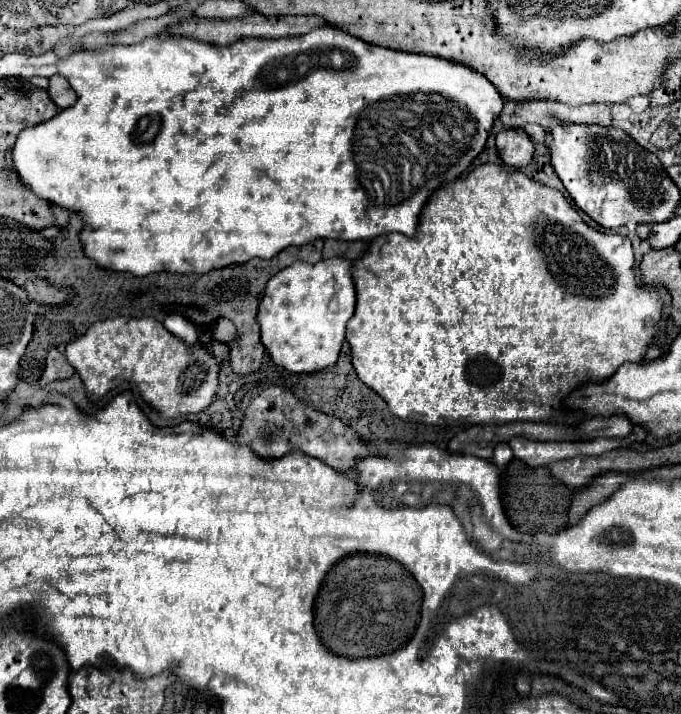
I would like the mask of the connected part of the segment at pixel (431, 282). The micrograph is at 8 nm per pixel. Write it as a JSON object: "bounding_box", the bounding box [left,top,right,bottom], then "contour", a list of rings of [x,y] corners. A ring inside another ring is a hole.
{"bounding_box":[347,164,661,424],"contour":[[[497,164],[477,166],[463,180],[455,180],[437,188],[431,200],[419,214],[419,228],[413,238],[393,234],[375,238],[367,252],[353,262],[353,280],[357,290],[357,308],[347,322],[347,342],[351,346],[351,362],[363,384],[373,388],[387,404],[389,410],[401,420],[423,424],[507,424],[507,422],[545,422],[565,412],[563,400],[571,390],[579,388],[587,380],[605,380],[611,372],[625,362],[645,360],[647,346],[657,334],[657,322],[661,318],[661,298],[655,288],[639,286],[633,274],[633,248],[631,240],[617,234],[603,234],[589,228],[575,208],[571,208],[565,196],[545,184],[527,178],[523,172],[507,172]]]}

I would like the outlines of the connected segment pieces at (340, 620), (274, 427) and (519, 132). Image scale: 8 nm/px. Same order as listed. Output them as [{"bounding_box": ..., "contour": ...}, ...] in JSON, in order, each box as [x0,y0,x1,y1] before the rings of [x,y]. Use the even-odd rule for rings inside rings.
[{"bounding_box":[313,554,423,658],"contour":[[[349,554],[339,560],[329,574],[325,576],[321,590],[317,594],[313,614],[315,614],[315,630],[323,642],[323,646],[345,658],[371,658],[381,654],[391,654],[403,644],[411,640],[415,634],[419,618],[421,618],[421,600],[423,592],[419,584],[403,584],[403,580],[413,582],[411,574],[399,566],[393,558],[379,554]]]},{"bounding_box":[235,386,375,482],"contour":[[[271,386],[263,390],[249,402],[241,428],[235,436],[235,444],[253,448],[253,452],[261,458],[281,458],[301,448],[301,452],[317,456],[327,466],[331,466],[337,472],[343,472],[349,480],[355,482],[357,482],[357,470],[355,470],[357,460],[375,454],[373,450],[369,450],[369,446],[363,444],[357,432],[345,426],[339,418],[315,410],[313,406],[301,402],[291,392],[281,390],[279,386]]]},{"bounding_box":[497,128,533,168],"contour":[[[509,128],[497,134],[497,150],[505,164],[525,168],[533,158],[533,142],[523,128]]]}]

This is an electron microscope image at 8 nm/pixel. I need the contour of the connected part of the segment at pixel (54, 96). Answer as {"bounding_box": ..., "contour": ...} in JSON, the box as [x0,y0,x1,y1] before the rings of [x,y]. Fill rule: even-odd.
{"bounding_box":[47,76,77,110],"contour":[[[51,76],[49,78],[49,88],[47,88],[51,100],[55,102],[55,106],[59,110],[63,108],[69,108],[75,104],[77,96],[75,96],[75,90],[69,86],[69,82],[63,78],[63,76]]]}

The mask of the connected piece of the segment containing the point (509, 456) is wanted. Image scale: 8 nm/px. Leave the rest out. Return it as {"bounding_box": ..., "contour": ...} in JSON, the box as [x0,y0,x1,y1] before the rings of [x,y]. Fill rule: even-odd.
{"bounding_box":[493,443,513,468],"contour":[[[507,443],[497,444],[495,448],[495,454],[493,454],[493,462],[495,466],[503,468],[505,464],[508,464],[513,459],[513,452]]]}

